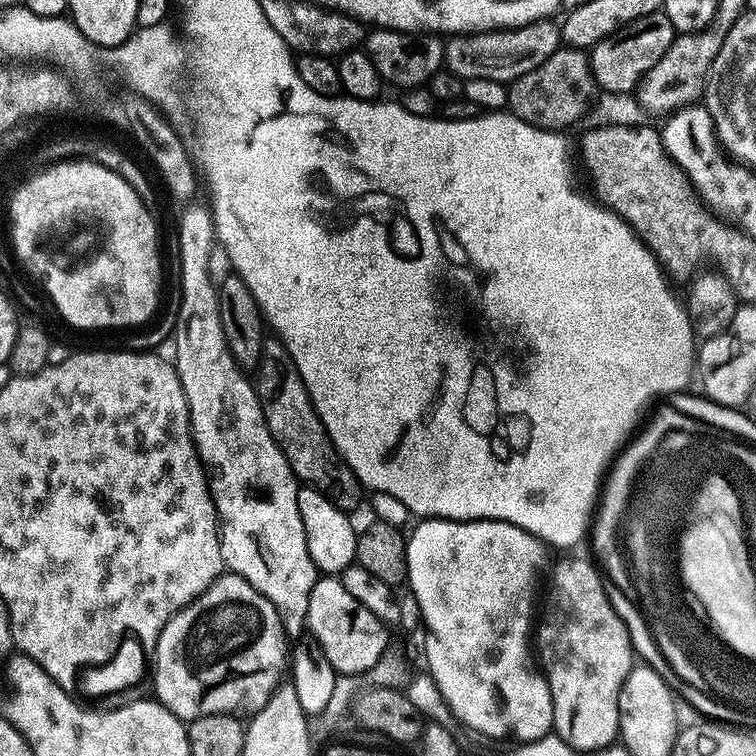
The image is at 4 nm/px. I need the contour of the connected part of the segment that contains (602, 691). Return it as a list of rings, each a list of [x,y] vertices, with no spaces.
[[[591,559],[564,560],[554,568],[551,569],[552,589],[548,592],[548,605],[545,606],[544,613],[541,616],[539,613],[538,616],[534,648],[550,686],[555,735],[562,737],[577,753],[594,754],[600,748],[609,747],[620,734],[618,698],[634,667],[632,633],[626,630],[622,618],[618,618],[614,606],[610,606],[610,598],[606,598],[604,589],[605,577]]]

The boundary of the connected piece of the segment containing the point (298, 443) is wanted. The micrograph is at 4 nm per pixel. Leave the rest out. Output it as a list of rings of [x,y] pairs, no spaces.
[[[272,338],[265,343],[264,355],[260,357],[258,365],[259,372],[260,381],[257,379],[254,387],[256,393],[260,395],[260,405],[264,411],[268,429],[274,438],[274,442],[278,442],[278,446],[284,452],[284,457],[288,460],[288,465],[292,467],[292,472],[297,481],[301,485],[326,494],[334,502],[334,506],[338,506],[344,512],[351,513],[352,508],[358,507],[360,499],[366,495],[365,489],[362,487],[362,482],[356,477],[356,472],[350,470],[348,463],[340,457],[340,450],[334,446],[332,441],[332,433],[326,430],[319,414],[316,413],[316,405],[310,398],[308,385],[302,382],[302,374],[299,368],[294,366],[289,352],[285,350],[279,339]]]

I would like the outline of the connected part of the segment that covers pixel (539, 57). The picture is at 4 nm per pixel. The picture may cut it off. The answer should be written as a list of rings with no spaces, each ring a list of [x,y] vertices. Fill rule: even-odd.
[[[539,20],[530,26],[521,28],[507,28],[505,32],[466,32],[452,34],[447,37],[444,46],[444,63],[447,71],[452,72],[459,80],[470,78],[494,78],[494,82],[508,84],[522,78],[522,74],[530,74],[530,70],[538,70],[550,54],[554,54],[562,46],[560,29],[552,20]]]

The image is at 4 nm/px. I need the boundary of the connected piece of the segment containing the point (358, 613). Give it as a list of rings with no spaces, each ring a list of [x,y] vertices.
[[[332,578],[317,579],[316,588],[310,590],[306,628],[318,646],[322,646],[322,654],[326,654],[330,666],[341,677],[356,678],[359,672],[368,674],[390,648],[389,625],[379,620],[349,591],[344,590],[341,583]]]

